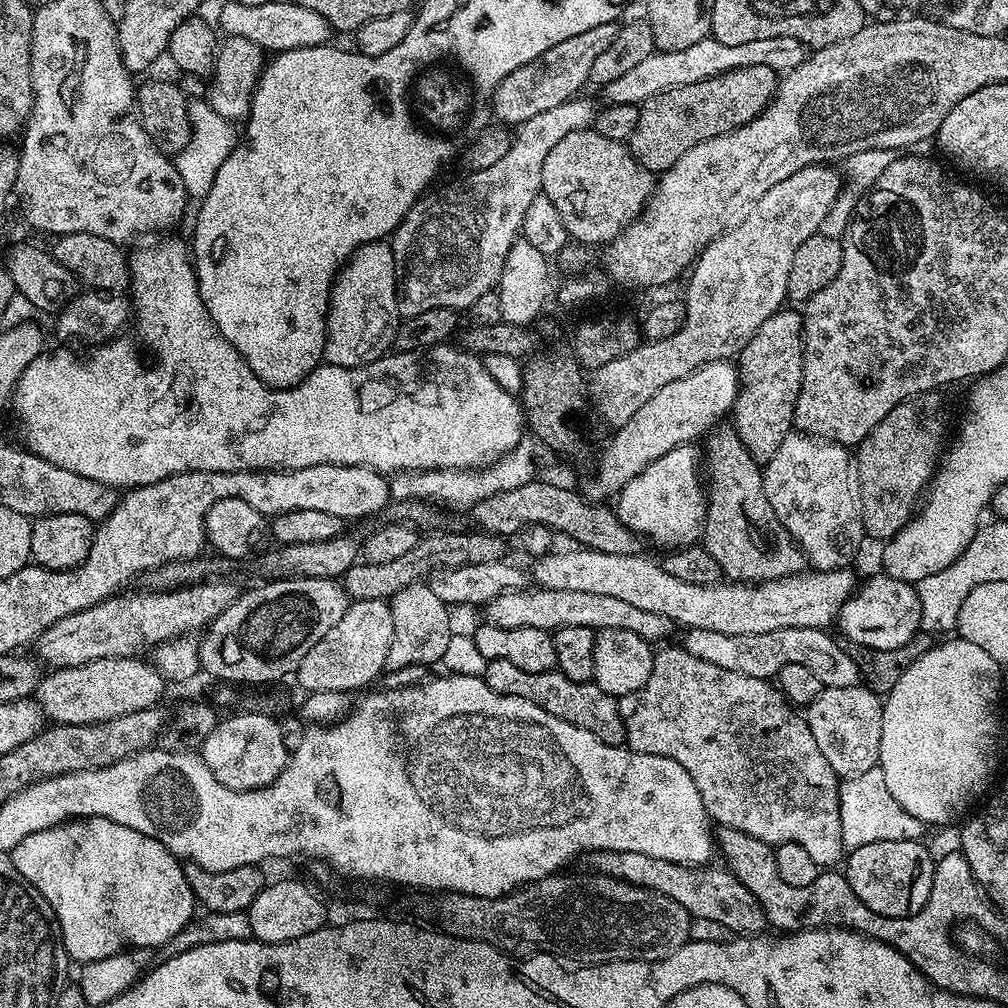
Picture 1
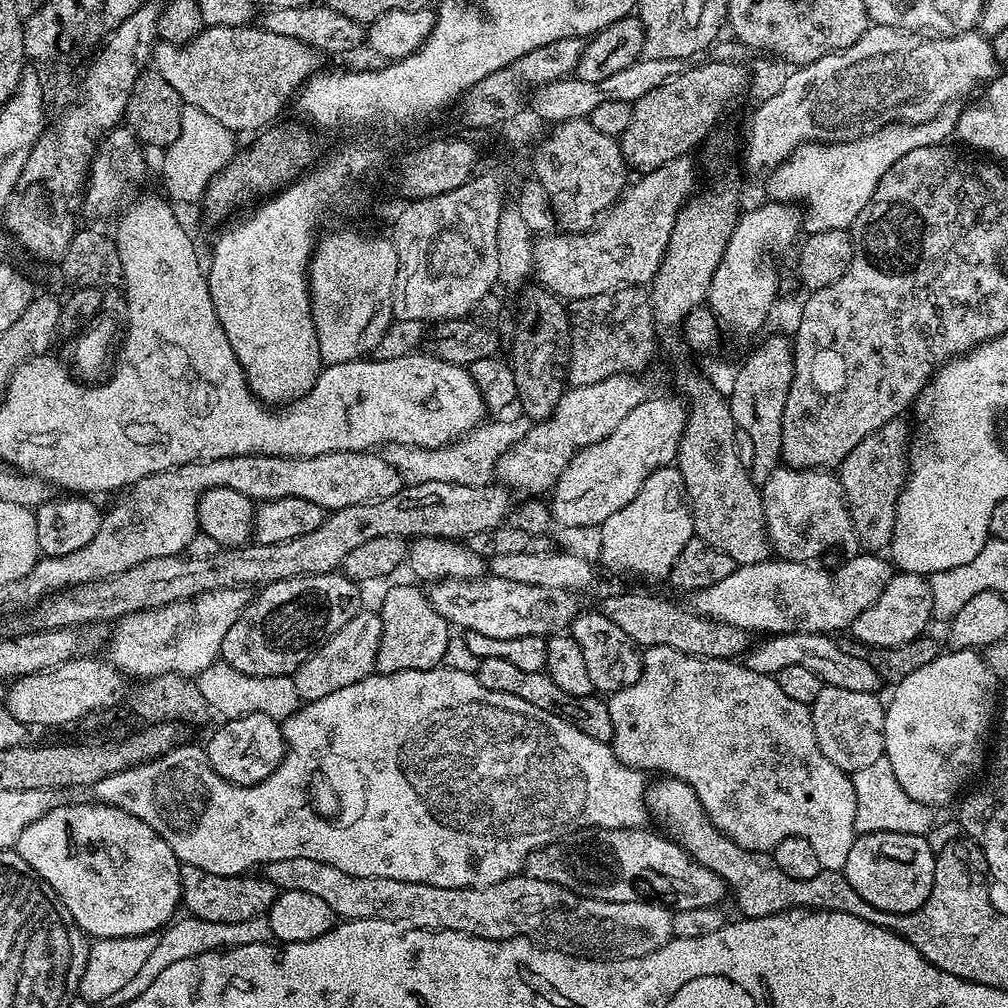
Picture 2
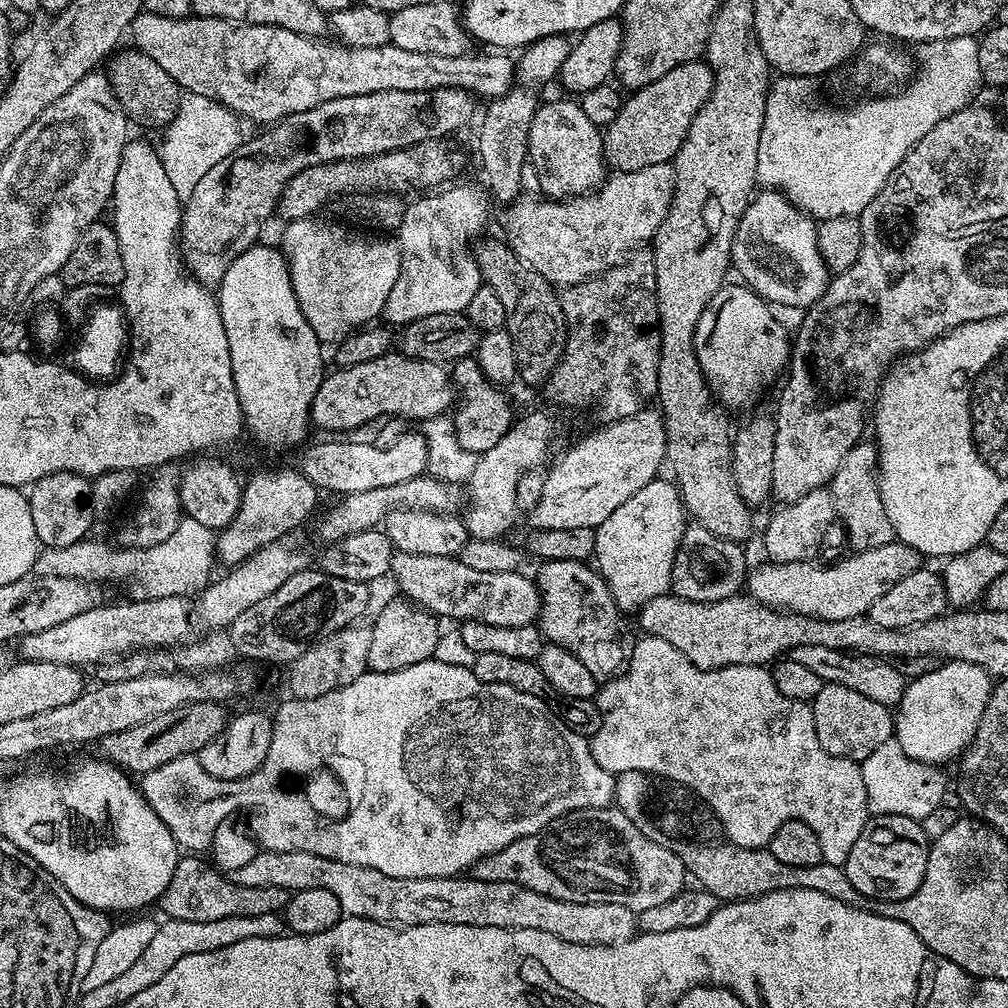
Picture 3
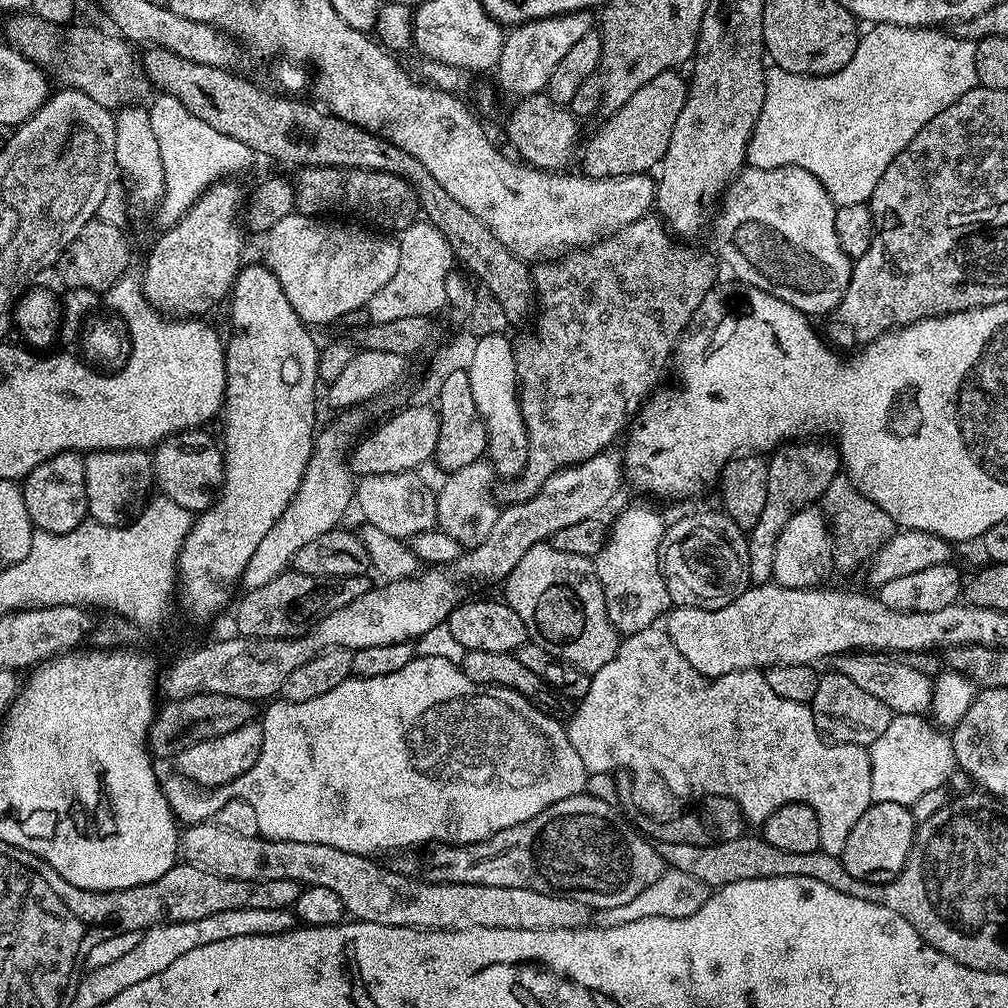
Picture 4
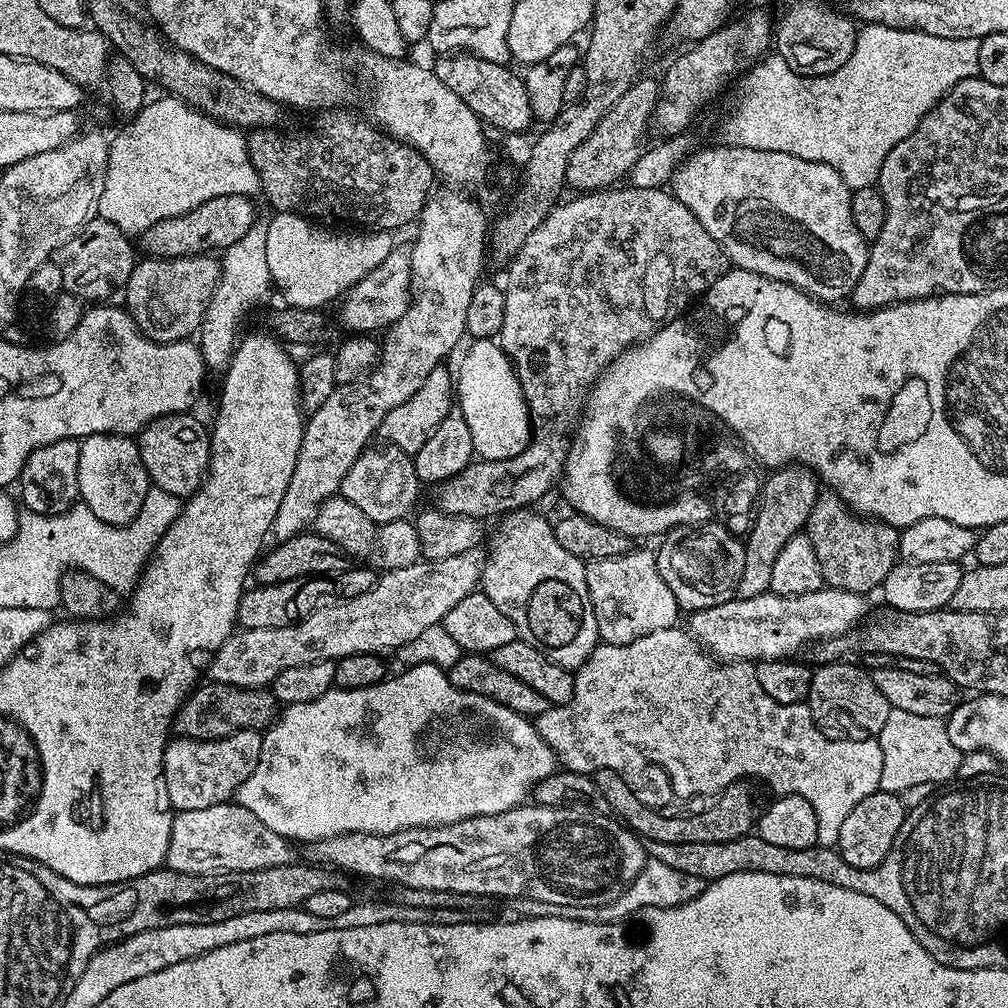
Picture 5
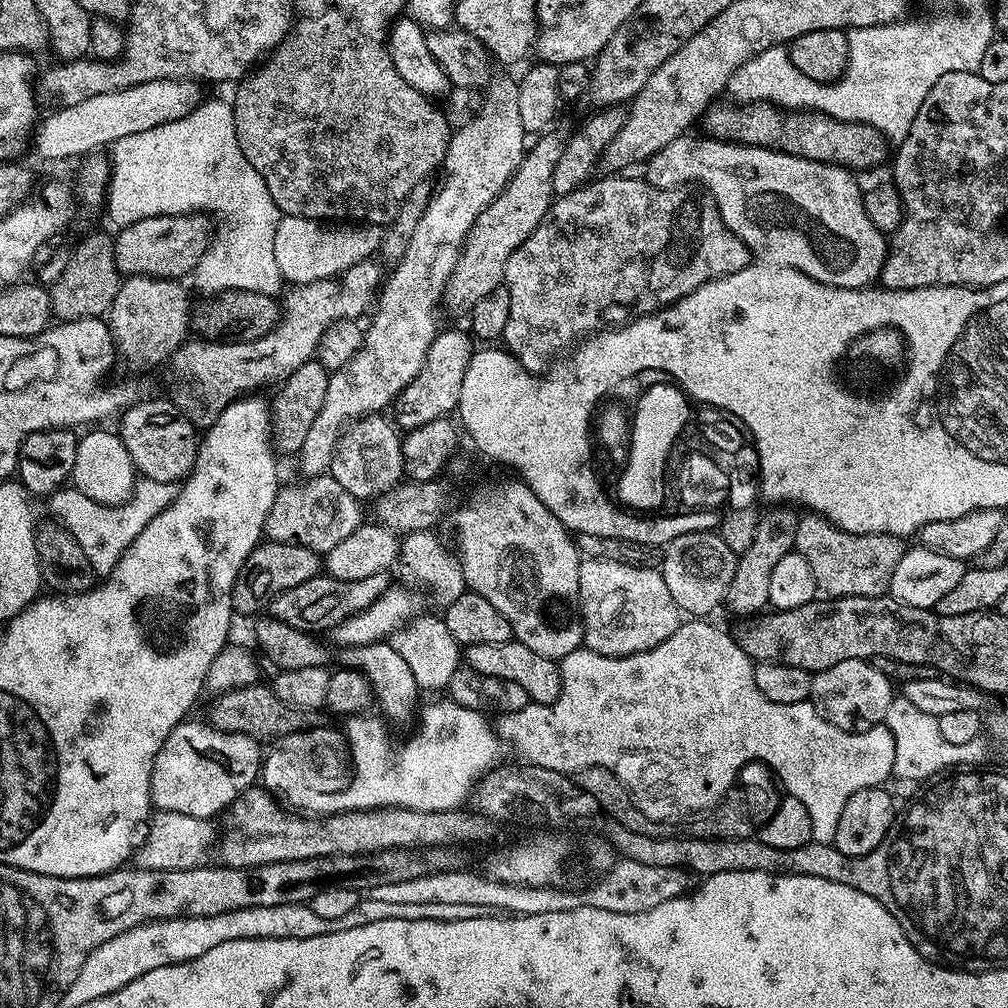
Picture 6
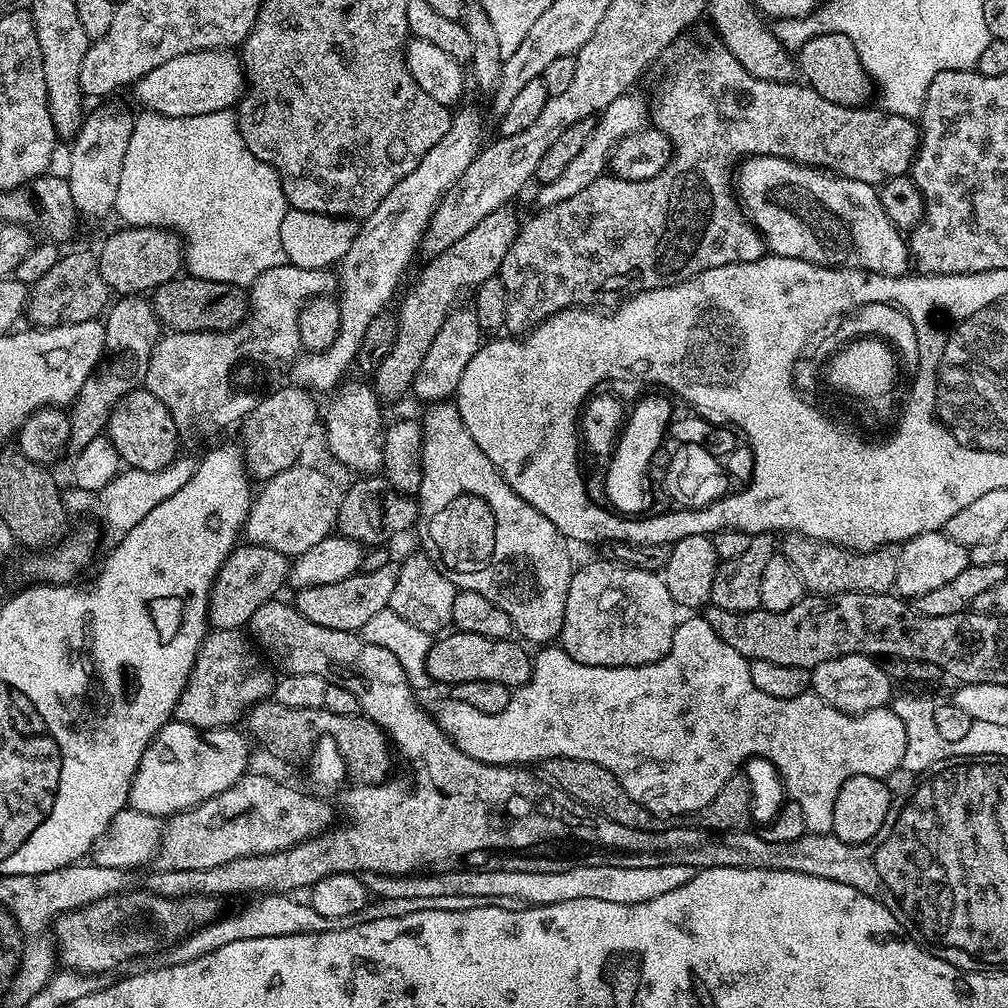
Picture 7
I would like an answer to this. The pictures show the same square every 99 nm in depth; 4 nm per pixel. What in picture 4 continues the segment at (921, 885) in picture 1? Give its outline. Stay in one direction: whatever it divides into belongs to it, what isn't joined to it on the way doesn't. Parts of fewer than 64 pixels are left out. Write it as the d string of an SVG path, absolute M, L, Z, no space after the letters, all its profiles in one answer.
M874 802L866 814L858 818L854 830L850 830L850 838L846 838L846 850L842 850L839 858L854 878L871 884L888 884L891 880L897 880L906 866L916 840L917 827L918 822L912 817L909 805Z

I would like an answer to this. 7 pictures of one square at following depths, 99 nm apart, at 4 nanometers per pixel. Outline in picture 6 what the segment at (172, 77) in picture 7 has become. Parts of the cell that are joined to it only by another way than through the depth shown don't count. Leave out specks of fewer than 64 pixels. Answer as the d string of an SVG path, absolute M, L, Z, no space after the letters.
M177 78L174 80L155 80L154 82L142 82L138 86L130 86L129 88L123 88L122 90L114 90L110 94L97 94L94 98L86 98L86 102L78 102L78 106L66 106L65 108L57 107L56 112L52 112L48 117L39 121L38 127L34 132L34 146L36 142L36 152L44 160L64 160L67 156L76 156L75 158L83 158L95 150L104 150L109 146L117 144L122 138L126 138L130 134L138 134L142 130L148 130L158 124L165 124L170 120L177 120L178 118L185 116L187 112L193 112L196 109L197 104L201 103L202 95L200 96L201 85L192 78Z

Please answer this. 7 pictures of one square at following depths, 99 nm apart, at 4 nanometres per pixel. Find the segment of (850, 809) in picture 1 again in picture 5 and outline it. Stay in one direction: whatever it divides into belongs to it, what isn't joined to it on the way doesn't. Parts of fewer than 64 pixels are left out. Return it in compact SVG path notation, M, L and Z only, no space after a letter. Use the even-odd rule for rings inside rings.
M894 708L886 718L886 726L882 726L878 739L882 746L881 792L905 792L922 778L933 786L944 786L951 781L948 779L956 776L962 753L954 742L950 742L948 725L944 720L922 718L918 714L909 714L907 710ZM908 752L914 759L920 760L920 764L914 765L909 772Z

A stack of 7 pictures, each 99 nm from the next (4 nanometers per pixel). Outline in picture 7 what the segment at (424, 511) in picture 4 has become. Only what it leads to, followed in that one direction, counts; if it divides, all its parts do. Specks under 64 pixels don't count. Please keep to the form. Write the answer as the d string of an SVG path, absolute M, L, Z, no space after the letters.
M345 383L331 397L333 398L332 405L329 406L328 413L325 416L323 413L322 416L322 432L324 428L328 448L332 451L333 458L342 467L356 472L352 474L379 473L384 467L384 430L386 427L386 419L384 420L383 414L380 413L381 401L369 385L367 388L364 384L347 384Z

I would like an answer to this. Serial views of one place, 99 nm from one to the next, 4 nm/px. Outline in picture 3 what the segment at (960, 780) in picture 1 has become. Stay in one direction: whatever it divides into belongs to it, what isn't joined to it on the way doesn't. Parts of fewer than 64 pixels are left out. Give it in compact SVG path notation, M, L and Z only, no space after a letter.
M949 660L930 670L930 674L909 679L900 703L894 708L894 739L898 746L902 746L910 758L923 764L944 766L947 760L955 761L974 738L993 687L993 677L988 675L985 668L961 660Z

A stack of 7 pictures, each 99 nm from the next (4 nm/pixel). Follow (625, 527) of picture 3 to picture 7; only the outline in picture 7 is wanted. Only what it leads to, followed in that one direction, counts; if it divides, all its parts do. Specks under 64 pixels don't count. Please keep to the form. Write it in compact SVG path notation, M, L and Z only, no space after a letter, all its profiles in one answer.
M607 558L575 569L566 594L566 614L558 637L559 647L586 666L642 666L658 662L670 650L678 623L678 609L670 590L666 590L663 575L637 568L627 568Z

